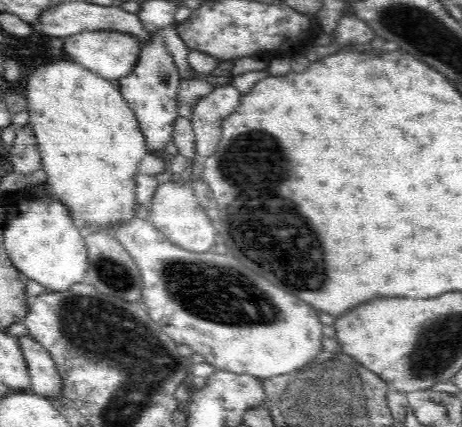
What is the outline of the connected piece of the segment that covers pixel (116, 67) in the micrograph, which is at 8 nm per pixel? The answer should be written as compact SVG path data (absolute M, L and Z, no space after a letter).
M86 30L74 36L63 37L62 40L62 48L78 64L115 83L118 78L124 78L126 74L134 70L142 48L142 44L135 36L113 30Z

